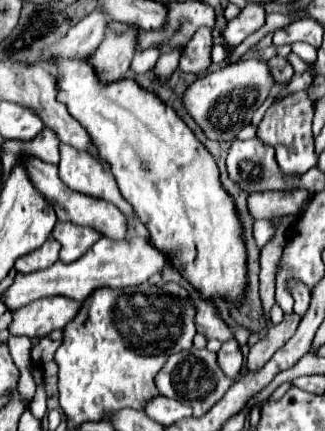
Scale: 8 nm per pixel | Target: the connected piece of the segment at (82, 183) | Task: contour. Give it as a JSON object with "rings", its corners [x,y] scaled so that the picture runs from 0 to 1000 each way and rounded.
{"rings":[[[188,336],[188,374],[182,374],[182,411],[188,420],[255,452],[323,462],[348,471],[391,499],[415,499],[397,471],[372,462],[360,443],[360,425],[348,406],[323,392],[323,383],[268,350],[243,350],[218,336]]]}

